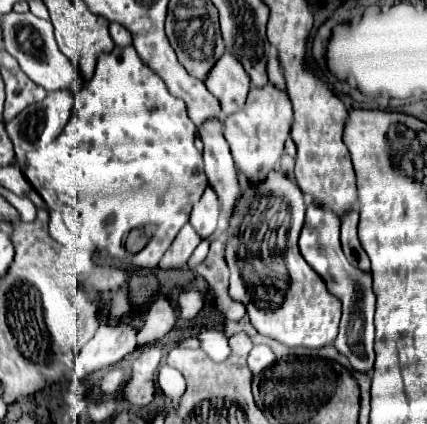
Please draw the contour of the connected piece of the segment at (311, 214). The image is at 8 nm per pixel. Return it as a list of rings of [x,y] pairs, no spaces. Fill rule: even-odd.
[[[312,201],[306,209],[306,223],[300,235],[300,253],[308,261],[308,265],[324,279],[328,291],[342,301],[342,321],[340,333],[334,341],[334,347],[348,355],[352,367],[356,371],[370,371],[374,367],[374,303],[376,297],[372,293],[372,273],[360,271],[344,257],[340,249],[340,219],[332,215],[332,211],[320,211],[320,207],[312,207]]]

